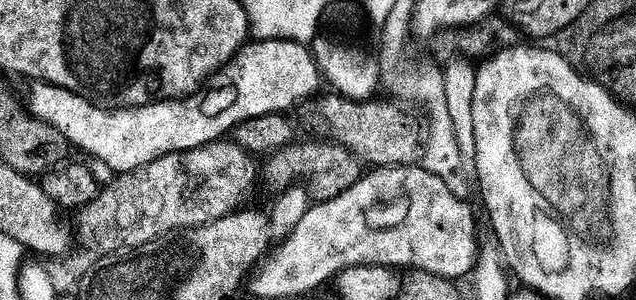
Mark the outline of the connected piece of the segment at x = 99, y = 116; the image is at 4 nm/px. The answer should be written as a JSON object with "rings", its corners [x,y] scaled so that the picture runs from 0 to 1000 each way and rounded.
{"rings":[[[61,280],[58,297],[50,353],[53,390],[82,413],[112,487],[119,483],[143,527],[167,543],[182,580],[234,560],[274,510],[314,503],[366,440],[360,423],[346,423],[346,397],[332,397],[332,367],[311,363],[303,333],[286,323],[170,370],[148,350],[143,327],[97,290]]]}

